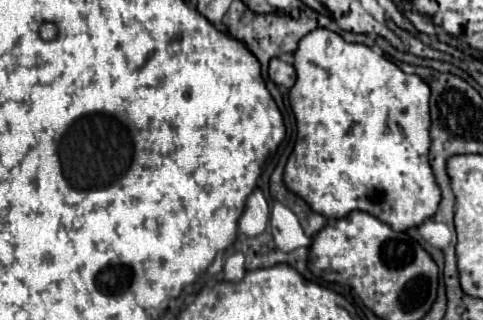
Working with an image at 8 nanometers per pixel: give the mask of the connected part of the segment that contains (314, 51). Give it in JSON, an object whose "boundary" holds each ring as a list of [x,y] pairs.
{"boundary":[[[314,29],[308,33],[298,49],[294,51],[294,69],[296,69],[296,85],[290,89],[290,105],[296,115],[296,125],[298,125],[298,135],[296,135],[296,145],[294,151],[286,163],[284,169],[284,183],[286,187],[302,197],[316,213],[328,217],[328,219],[340,219],[346,217],[352,211],[366,211],[380,221],[388,223],[396,231],[408,231],[412,227],[422,225],[426,219],[432,219],[436,215],[436,209],[442,201],[440,185],[436,185],[432,165],[430,165],[430,147],[432,147],[432,137],[430,137],[430,87],[428,83],[418,77],[418,75],[408,75],[404,73],[398,65],[394,65],[390,59],[386,59],[380,53],[374,53],[368,45],[360,43],[346,43],[338,33],[328,31],[328,29]]]}

